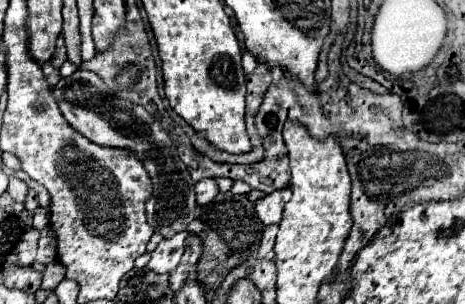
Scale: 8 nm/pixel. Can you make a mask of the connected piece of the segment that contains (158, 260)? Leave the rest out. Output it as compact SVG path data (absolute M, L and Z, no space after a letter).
M179 232L173 238L163 238L161 244L151 252L151 260L147 264L149 270L157 272L157 274L169 274L173 268L177 268L185 246L187 246L187 236L189 232Z

